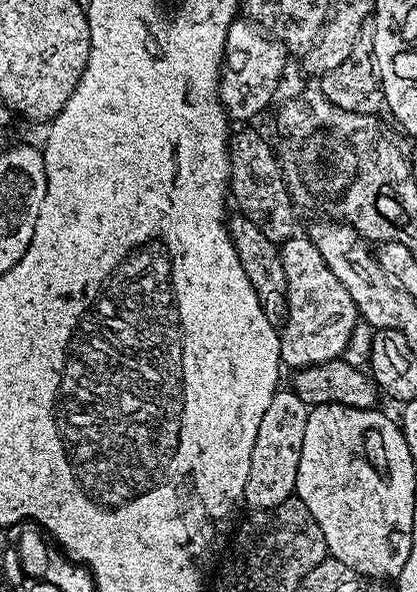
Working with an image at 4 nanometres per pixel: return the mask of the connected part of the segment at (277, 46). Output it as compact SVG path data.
M237 19L230 23L220 71L220 102L233 122L251 122L248 121L251 117L258 116L271 103L284 77L284 64L288 60L290 57L284 45L275 37L268 36L259 25L248 19Z

